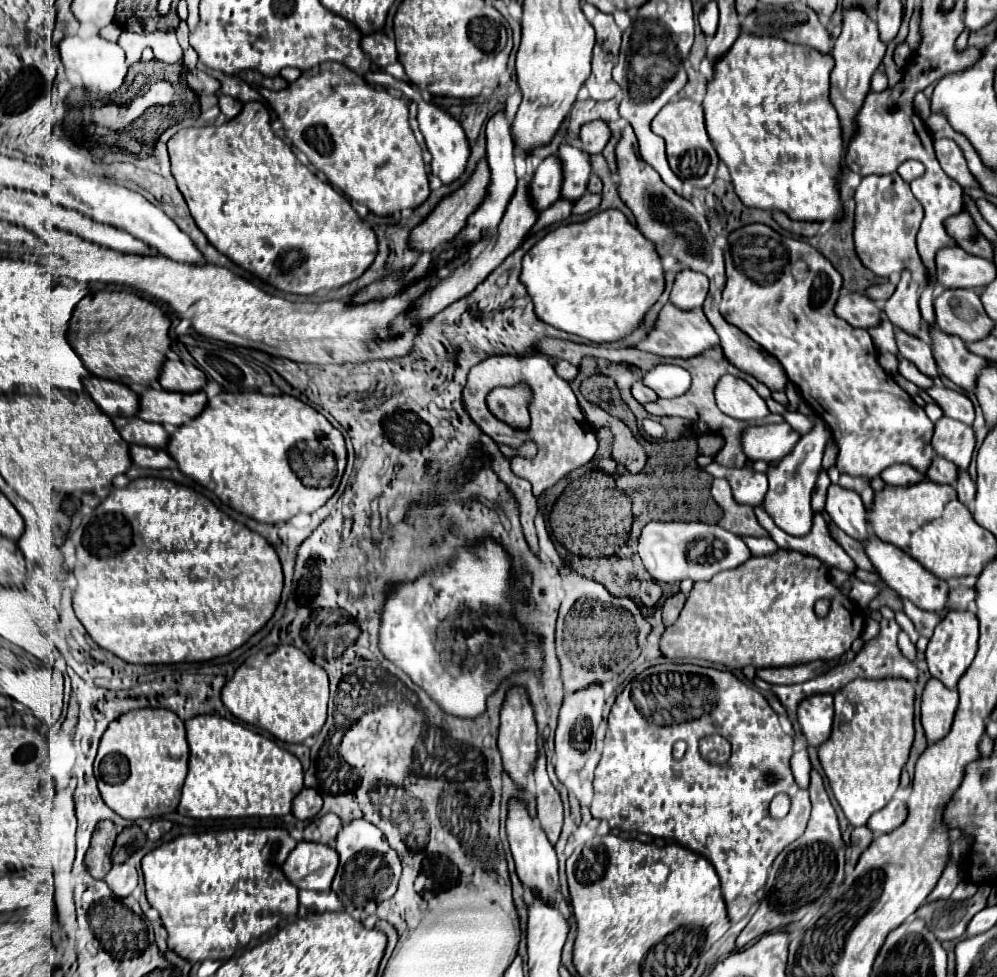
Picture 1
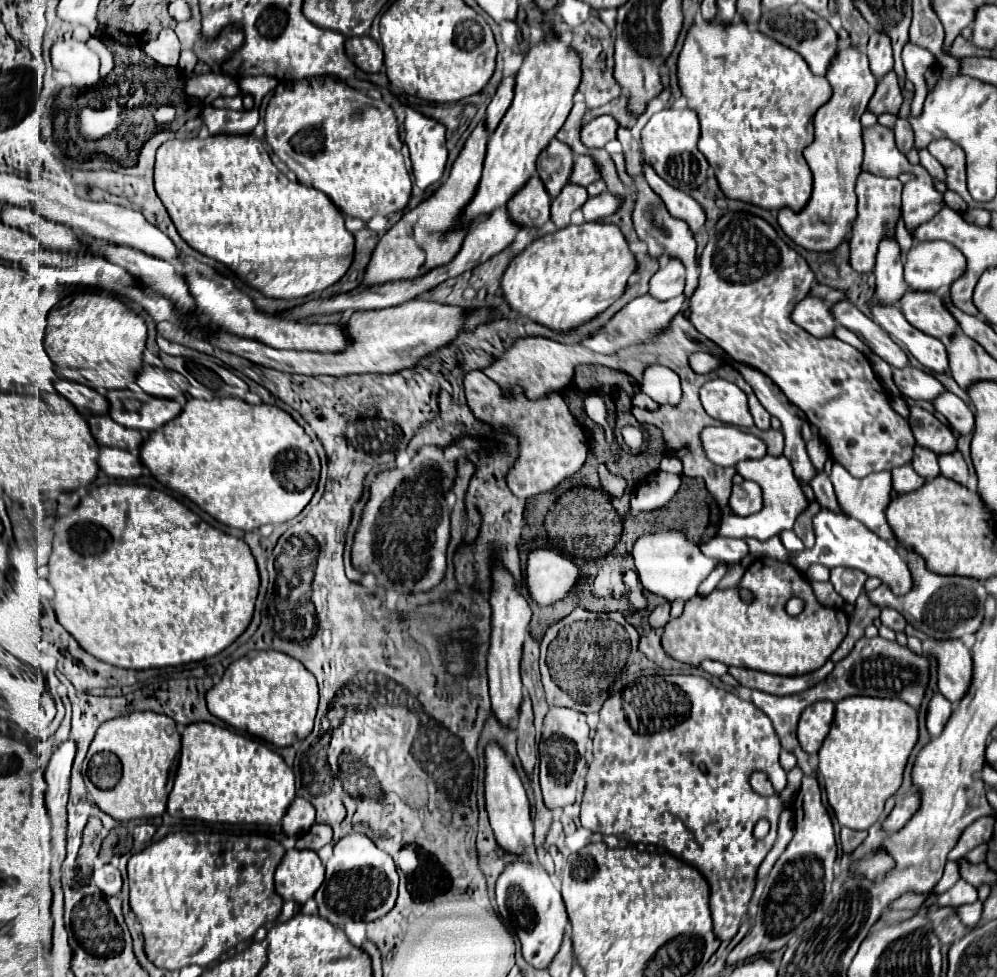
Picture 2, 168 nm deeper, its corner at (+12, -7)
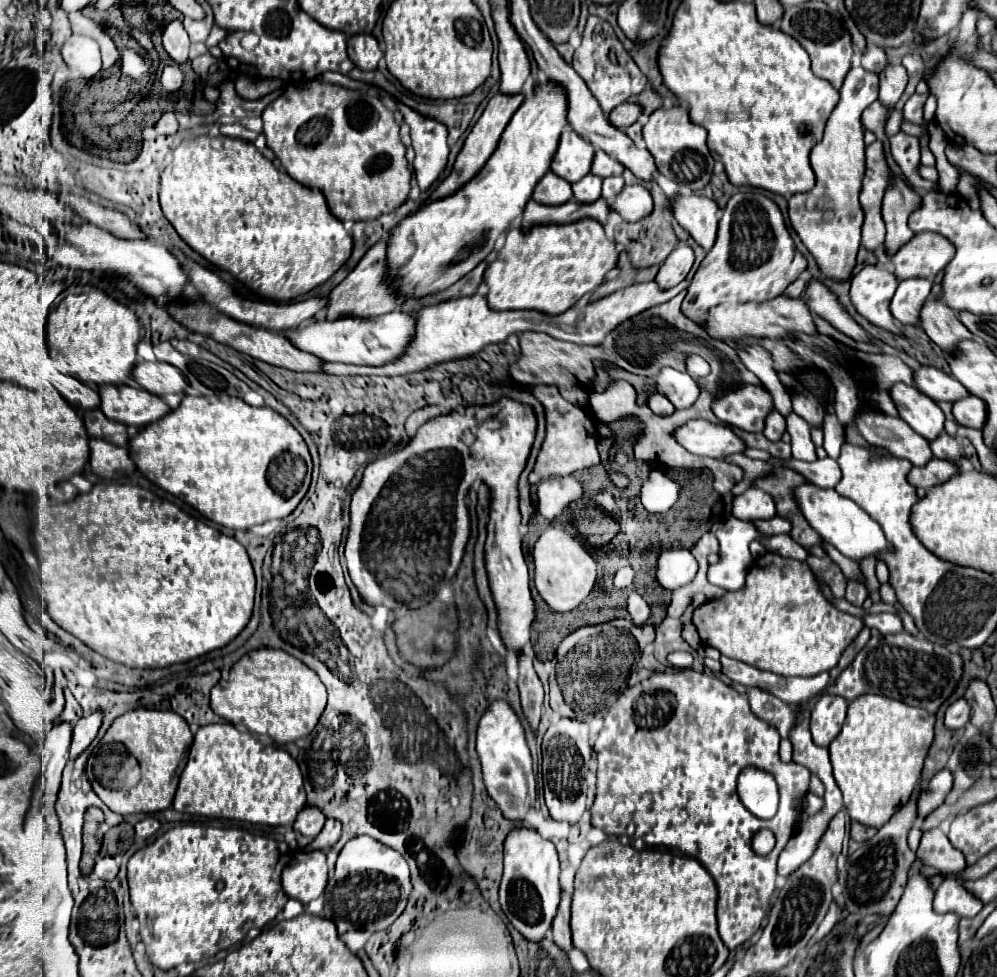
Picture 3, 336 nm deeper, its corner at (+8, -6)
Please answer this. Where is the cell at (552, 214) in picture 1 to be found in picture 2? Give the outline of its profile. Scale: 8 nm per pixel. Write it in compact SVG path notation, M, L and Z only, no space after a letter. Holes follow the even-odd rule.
M566 185L562 189L562 193L552 201L552 209L550 209L550 221L556 227L566 227L570 225L570 215L572 211L580 209L588 199L588 193L584 187L578 185Z

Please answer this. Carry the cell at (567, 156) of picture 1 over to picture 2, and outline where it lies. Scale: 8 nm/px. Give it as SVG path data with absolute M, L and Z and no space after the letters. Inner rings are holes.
M586 155L576 157L574 169L572 169L572 175L570 175L570 183L588 187L596 179L600 179L600 175L598 175L598 169L596 169L594 161L590 157L586 157Z

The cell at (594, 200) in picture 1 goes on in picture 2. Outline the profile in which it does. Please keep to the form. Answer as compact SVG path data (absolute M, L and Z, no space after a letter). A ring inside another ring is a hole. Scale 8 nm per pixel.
M604 191L604 193L596 195L596 197L590 197L590 199L582 205L584 219L586 219L586 221L598 221L598 219L602 219L602 217L608 217L608 215L612 215L612 213L618 209L620 201L622 201L620 197L608 193L608 191Z

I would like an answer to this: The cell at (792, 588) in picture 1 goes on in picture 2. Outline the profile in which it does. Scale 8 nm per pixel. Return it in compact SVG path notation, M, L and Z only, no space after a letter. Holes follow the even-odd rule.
M760 557L746 569L738 587L714 589L710 595L688 599L682 615L666 623L662 647L668 657L692 667L700 667L702 661L710 659L728 667L746 667L774 675L802 675L820 669L838 649L846 631L848 615L820 605L810 583L794 565ZM740 589L748 589L754 599L744 601ZM792 597L804 601L800 615L786 613L786 603Z

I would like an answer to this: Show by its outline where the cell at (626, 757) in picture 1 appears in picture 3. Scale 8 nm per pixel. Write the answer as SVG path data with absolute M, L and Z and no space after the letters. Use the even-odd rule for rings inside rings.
M671 667L622 690L616 704L610 706L604 716L604 726L594 744L598 756L598 790L590 810L592 826L618 838L642 838L648 846L678 848L684 856L700 860L716 882L720 894L716 906L718 932L730 950L744 944L760 928L770 908L770 896L776 890L776 860L798 830L802 814L800 802L808 792L812 776L804 766L784 764L778 756L778 744L778 732L750 712L746 696L704 672ZM746 766L764 768L776 776L780 786L780 808L770 820L748 814L738 798L736 778ZM762 828L770 828L776 836L776 846L768 856L756 856L750 846L752 836Z

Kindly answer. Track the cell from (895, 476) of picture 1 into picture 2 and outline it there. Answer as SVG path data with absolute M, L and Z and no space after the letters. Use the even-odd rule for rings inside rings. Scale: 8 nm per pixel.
M910 465L906 467L896 467L892 469L892 487L896 493L908 493L908 491L916 491L918 487L922 487L926 481L922 477L918 477L918 473L914 473L914 469Z

